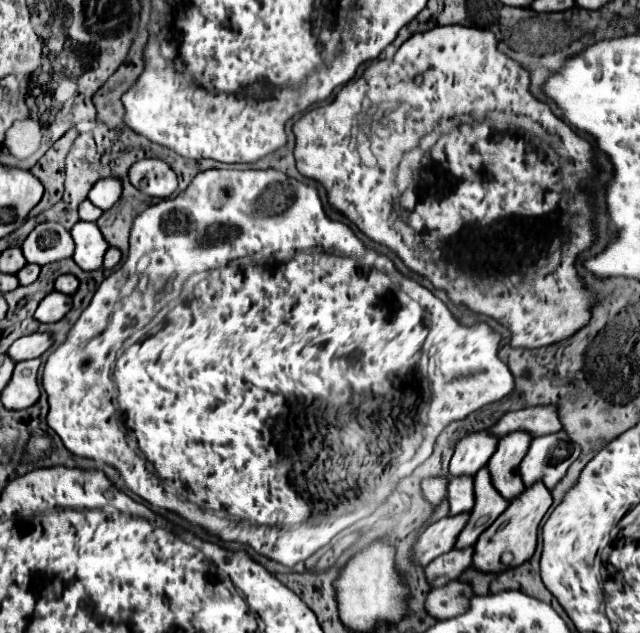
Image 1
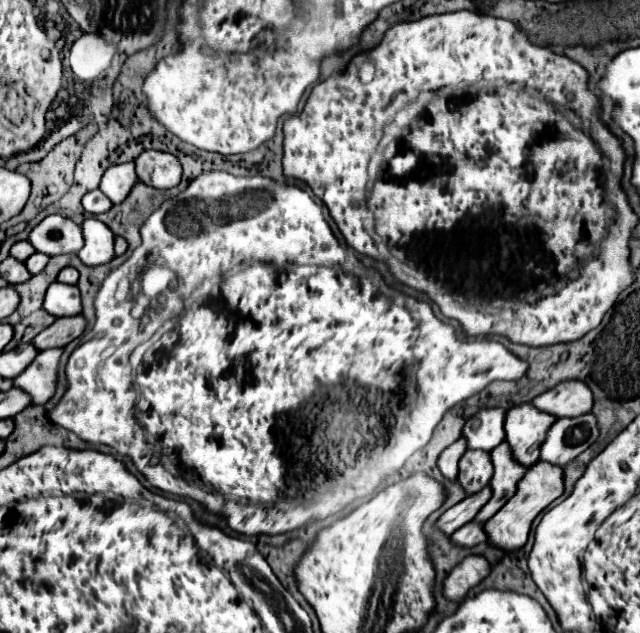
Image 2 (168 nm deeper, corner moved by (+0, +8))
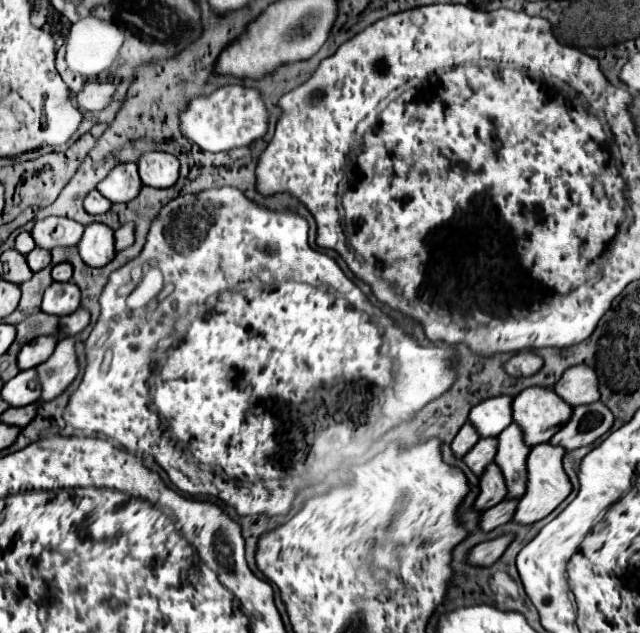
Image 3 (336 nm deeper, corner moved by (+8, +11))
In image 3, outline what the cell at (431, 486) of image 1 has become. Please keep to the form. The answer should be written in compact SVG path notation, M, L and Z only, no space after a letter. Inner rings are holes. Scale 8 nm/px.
M466 423L458 433L456 433L456 437L454 437L454 441L452 441L452 453L454 453L454 457L464 457L466 455L466 451L470 451L472 449L472 445L478 441L480 437L476 435L476 431L474 431L474 427L470 425L470 423Z

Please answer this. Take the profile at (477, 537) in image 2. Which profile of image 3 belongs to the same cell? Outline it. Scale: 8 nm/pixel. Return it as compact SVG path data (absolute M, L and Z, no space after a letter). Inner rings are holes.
M512 499L512 501L500 501L500 503L494 505L492 509L484 511L484 513L480 515L480 523L478 523L480 529L482 529L484 533L488 533L488 531L496 529L498 525L508 523L508 521L512 519L512 515L514 515L516 501L518 501L518 499Z

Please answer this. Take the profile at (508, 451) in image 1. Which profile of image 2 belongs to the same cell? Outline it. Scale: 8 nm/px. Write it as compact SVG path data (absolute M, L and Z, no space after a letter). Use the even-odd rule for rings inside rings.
M526 402L520 406L514 406L506 414L506 440L512 448L514 458L524 464L526 468L538 462L540 458L540 446L550 430L550 426L556 422L556 416L550 416L548 412L540 412L534 404Z

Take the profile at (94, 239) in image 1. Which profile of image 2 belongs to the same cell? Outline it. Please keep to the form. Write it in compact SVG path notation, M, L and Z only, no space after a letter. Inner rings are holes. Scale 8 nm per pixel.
M88 218L82 224L84 230L84 248L78 252L80 260L86 266L108 264L114 258L114 232L100 220Z

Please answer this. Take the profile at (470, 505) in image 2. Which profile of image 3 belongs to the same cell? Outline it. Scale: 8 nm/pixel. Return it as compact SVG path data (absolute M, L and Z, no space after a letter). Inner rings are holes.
M490 463L488 469L484 471L484 475L480 477L480 493L474 501L474 509L476 511L486 511L490 507L494 507L496 503L500 503L504 499L506 487L504 487L504 477L500 473L500 469Z

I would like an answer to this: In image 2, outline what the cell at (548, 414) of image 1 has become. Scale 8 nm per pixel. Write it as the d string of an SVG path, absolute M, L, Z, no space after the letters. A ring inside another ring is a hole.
M568 380L568 382L560 382L542 396L536 396L532 402L542 412L550 412L558 418L566 418L566 416L588 414L594 406L594 396L586 382Z

